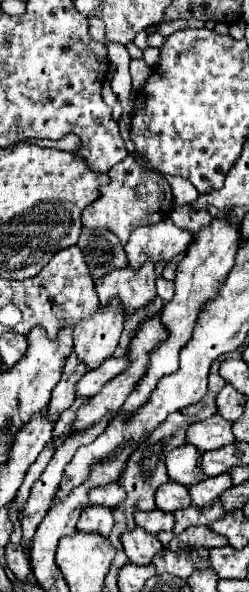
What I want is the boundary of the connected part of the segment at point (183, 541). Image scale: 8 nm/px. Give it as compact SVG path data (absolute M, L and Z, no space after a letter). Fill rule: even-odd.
M193 526L187 528L183 534L173 534L173 532L161 532L157 534L159 542L173 550L173 552L181 552L181 550L191 550L191 548L217 548L217 546L225 546L227 540L221 534L211 532L207 526Z

